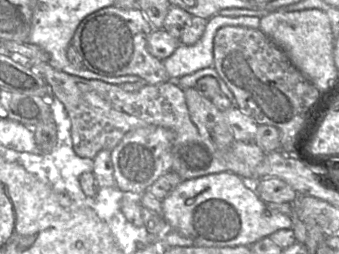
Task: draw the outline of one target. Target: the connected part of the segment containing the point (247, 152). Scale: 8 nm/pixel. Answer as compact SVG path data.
M36 62L30 69L44 78L50 86L50 94L63 104L71 120L72 147L79 157L94 159L102 150L113 150L128 132L141 127L160 126L170 130L174 135L171 171L177 173L182 180L221 172L232 172L248 182L260 179L258 178L258 166L263 162L265 152L255 142L234 140L228 148L219 149L210 140L204 139L190 118L184 90L176 84L176 80L145 85L138 91L128 92L119 85L69 75L55 69L48 62Z

